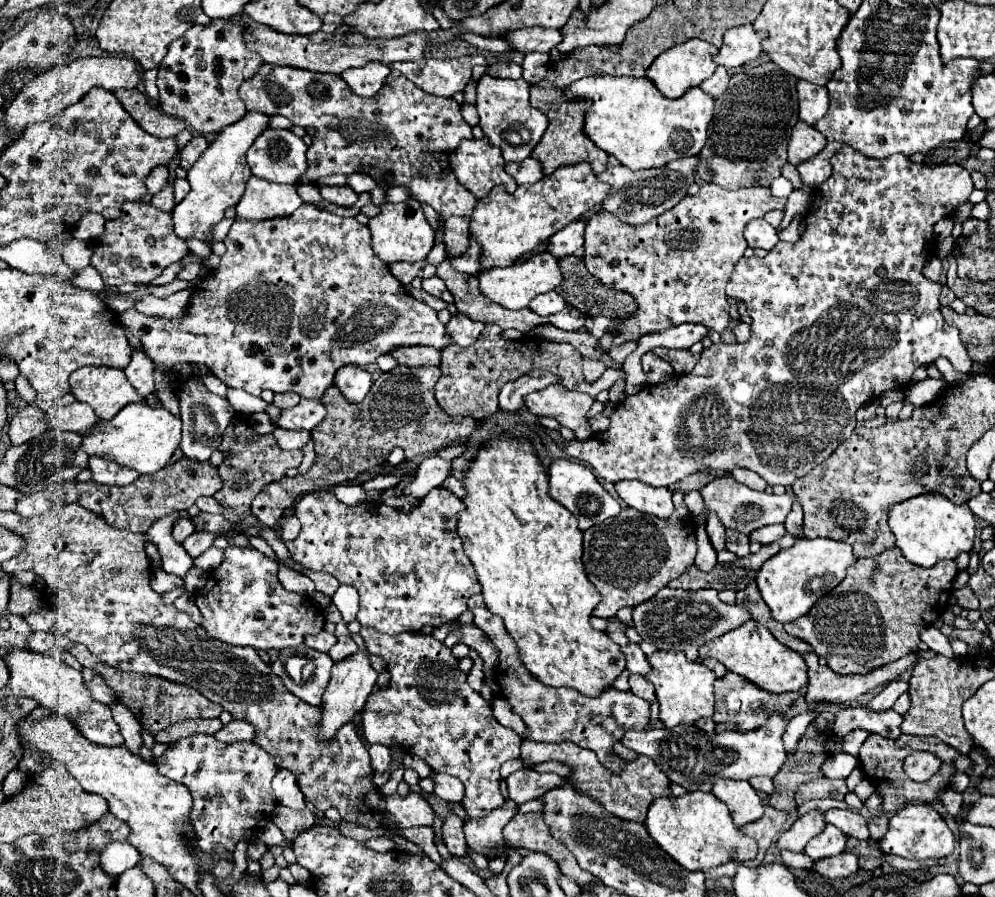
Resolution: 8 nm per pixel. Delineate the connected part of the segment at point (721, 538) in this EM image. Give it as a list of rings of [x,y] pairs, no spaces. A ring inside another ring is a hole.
[[[712,513],[712,515],[706,519],[706,531],[708,531],[708,537],[710,537],[714,549],[716,549],[716,551],[722,551],[724,545],[726,545],[726,533],[724,533],[726,529],[724,529],[722,521],[718,519],[718,515]]]

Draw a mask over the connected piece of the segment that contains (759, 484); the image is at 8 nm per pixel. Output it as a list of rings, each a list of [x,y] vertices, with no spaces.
[[[736,467],[732,473],[730,473],[736,481],[740,481],[740,483],[744,483],[744,485],[748,485],[748,487],[752,487],[752,489],[758,489],[758,491],[762,491],[762,489],[766,489],[766,481],[760,477],[760,475],[756,475],[754,471],[750,471],[750,469],[744,469],[744,467]]]

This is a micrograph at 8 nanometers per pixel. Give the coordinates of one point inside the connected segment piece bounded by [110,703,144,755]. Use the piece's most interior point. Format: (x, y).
(126, 721)

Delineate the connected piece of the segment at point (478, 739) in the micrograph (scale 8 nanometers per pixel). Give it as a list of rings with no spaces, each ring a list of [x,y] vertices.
[[[362,627],[360,635],[366,649],[380,655],[390,673],[390,685],[372,691],[364,705],[360,723],[364,739],[386,747],[400,743],[406,753],[424,759],[434,771],[458,777],[466,787],[464,809],[472,817],[504,803],[498,791],[500,765],[520,757],[522,739],[494,719],[490,703],[468,685],[452,651],[432,635],[384,635],[372,627]]]

